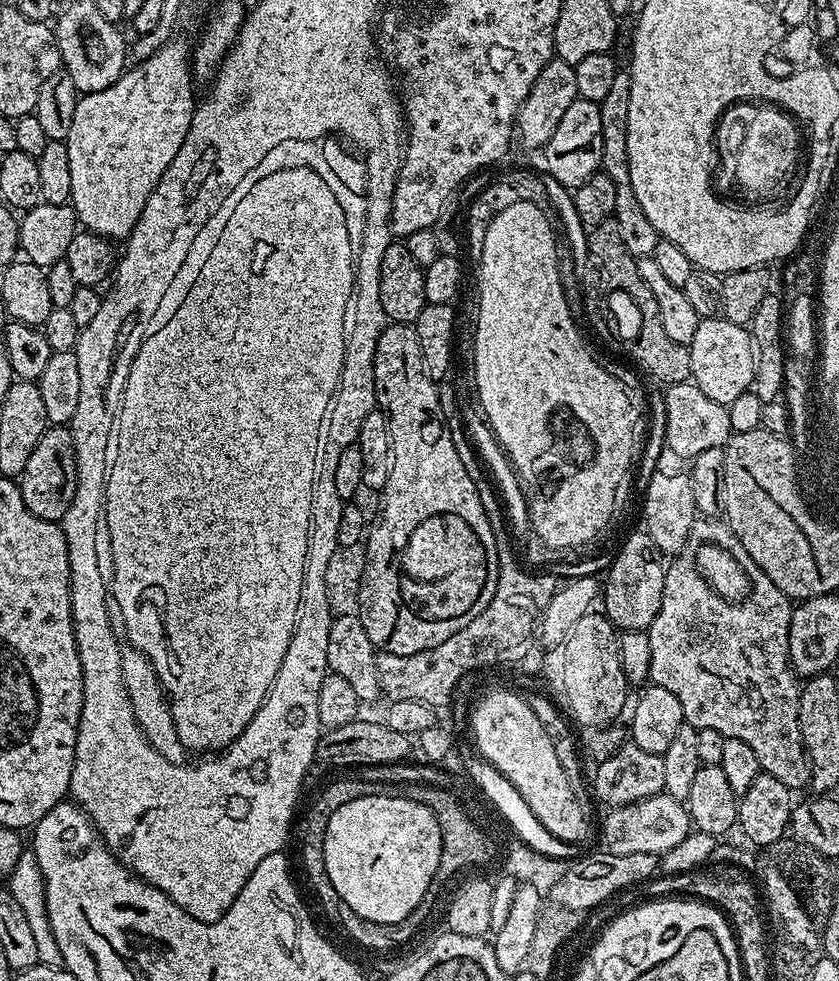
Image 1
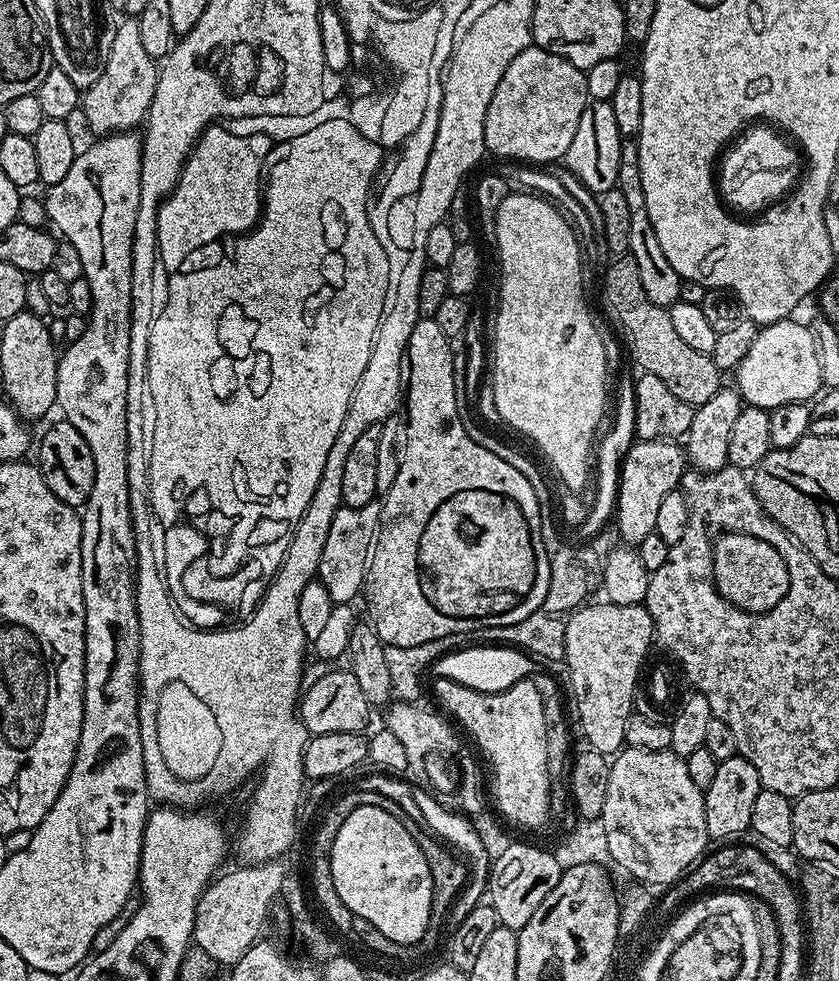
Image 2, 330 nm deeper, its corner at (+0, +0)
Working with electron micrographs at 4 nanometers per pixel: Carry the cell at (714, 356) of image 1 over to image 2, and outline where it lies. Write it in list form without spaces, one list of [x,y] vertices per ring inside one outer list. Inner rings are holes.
[[[779,320],[773,324],[765,324],[759,329],[750,346],[746,358],[734,370],[734,387],[739,392],[740,398],[745,405],[753,408],[773,409],[787,404],[799,404],[808,402],[821,391],[822,370],[820,369],[820,351],[816,345],[816,336],[811,328],[798,326],[793,320]]]

